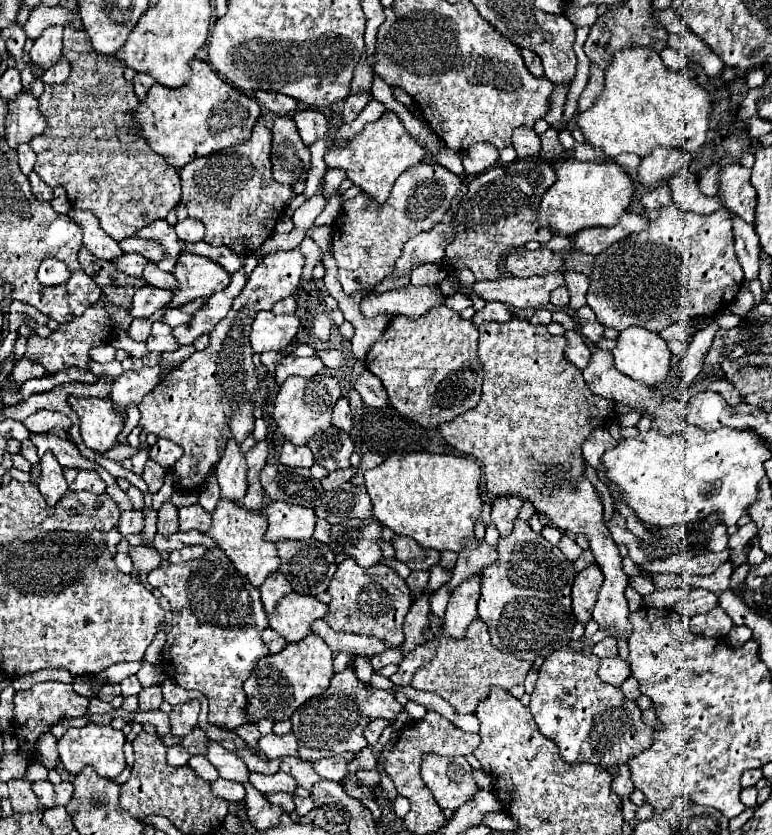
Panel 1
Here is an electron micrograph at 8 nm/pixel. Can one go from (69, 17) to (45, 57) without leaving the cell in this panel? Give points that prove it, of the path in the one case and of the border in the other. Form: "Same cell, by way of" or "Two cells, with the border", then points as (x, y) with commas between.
Two cells, with the border (34, 40), (39, 35), (41, 35), (41, 33), (43, 33), (45, 29), (48, 29), (49, 27), (64, 27)

